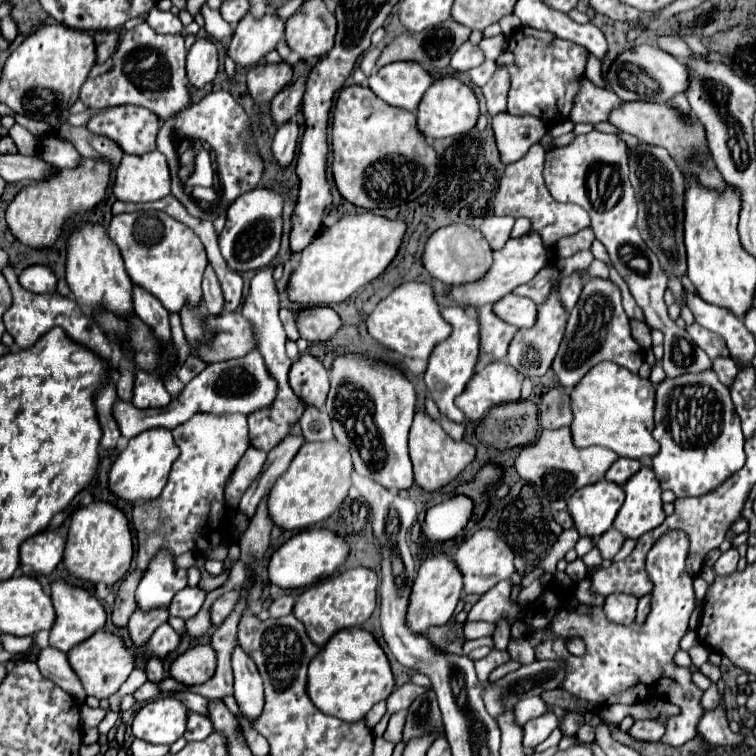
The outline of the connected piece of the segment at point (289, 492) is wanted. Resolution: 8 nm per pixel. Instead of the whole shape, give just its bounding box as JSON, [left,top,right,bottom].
[269,440,353,530]

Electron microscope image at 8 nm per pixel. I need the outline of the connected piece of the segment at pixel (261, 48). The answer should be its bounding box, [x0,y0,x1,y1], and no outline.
[229,12,285,68]

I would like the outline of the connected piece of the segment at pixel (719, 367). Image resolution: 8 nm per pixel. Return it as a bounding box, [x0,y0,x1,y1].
[713,358,737,388]

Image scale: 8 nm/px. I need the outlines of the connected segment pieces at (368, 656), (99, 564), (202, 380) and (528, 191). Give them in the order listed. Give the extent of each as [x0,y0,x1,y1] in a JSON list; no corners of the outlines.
[[307,628,395,722],[63,502,133,586],[115,350,277,438],[493,144,589,262]]

